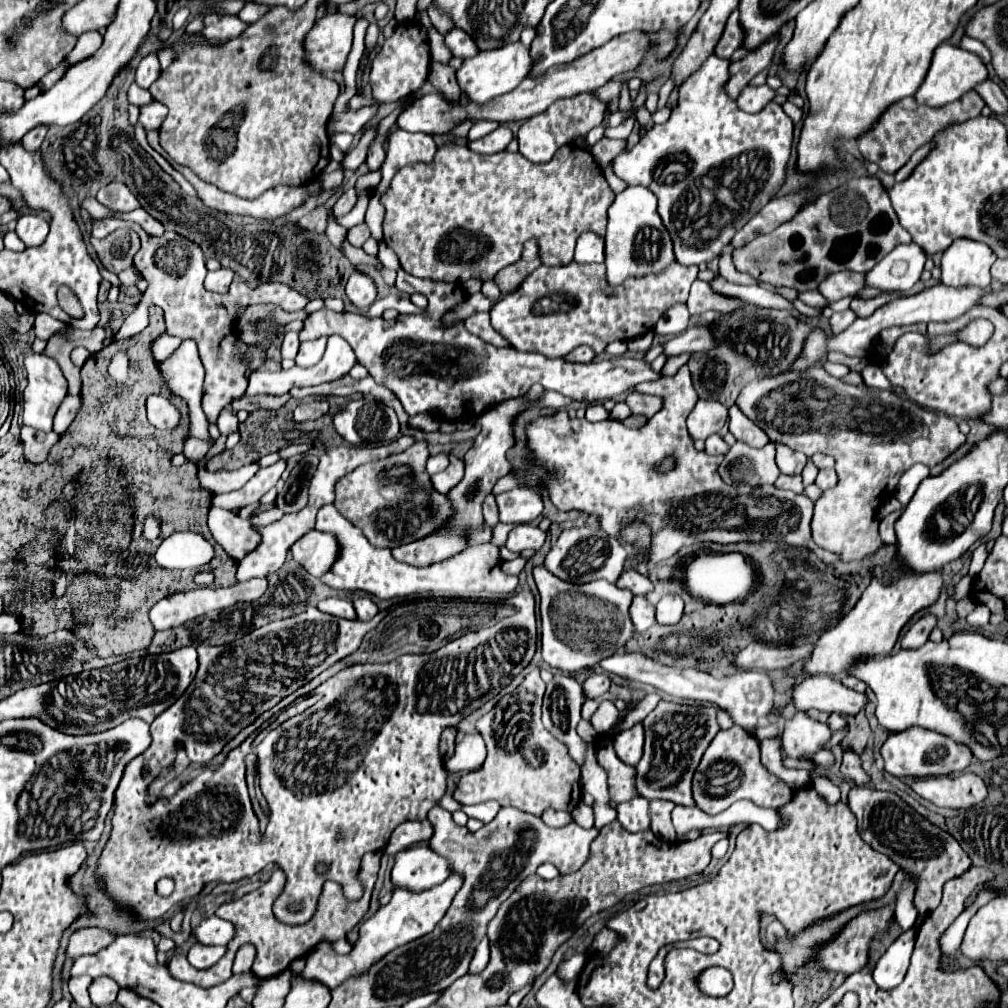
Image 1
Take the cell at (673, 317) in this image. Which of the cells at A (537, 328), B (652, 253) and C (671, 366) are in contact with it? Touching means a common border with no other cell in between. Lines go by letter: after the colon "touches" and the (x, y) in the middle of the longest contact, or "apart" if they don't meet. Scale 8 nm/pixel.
A: touches (665, 312)
B: apart
C: apart

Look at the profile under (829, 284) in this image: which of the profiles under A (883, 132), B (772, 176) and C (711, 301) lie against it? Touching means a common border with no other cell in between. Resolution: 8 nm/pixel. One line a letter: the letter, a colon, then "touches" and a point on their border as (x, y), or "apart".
A: apart
B: apart
C: apart

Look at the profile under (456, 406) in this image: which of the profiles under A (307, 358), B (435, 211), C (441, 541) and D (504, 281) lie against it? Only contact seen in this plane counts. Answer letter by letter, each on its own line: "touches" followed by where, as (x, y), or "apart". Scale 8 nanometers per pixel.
A: touches (313, 339)
B: touches (429, 278)
C: touches (498, 403)
D: apart

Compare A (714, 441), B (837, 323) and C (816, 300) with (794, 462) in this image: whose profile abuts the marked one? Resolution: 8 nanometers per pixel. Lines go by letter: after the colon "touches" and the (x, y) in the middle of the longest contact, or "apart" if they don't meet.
A: apart
B: apart
C: apart

